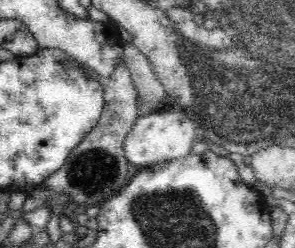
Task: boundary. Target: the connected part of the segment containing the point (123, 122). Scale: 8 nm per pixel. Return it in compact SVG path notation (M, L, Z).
M119 61L105 84L105 104L97 126L83 138L81 144L71 152L67 163L45 179L43 187L66 193L80 209L102 205L117 190L125 186L133 169L125 156L123 142L140 117L137 108L138 92L131 78L131 71L125 61Z

